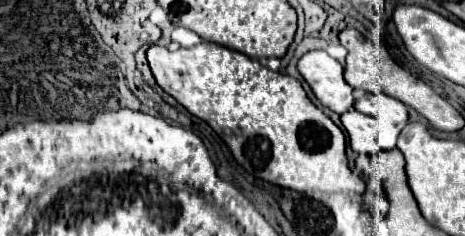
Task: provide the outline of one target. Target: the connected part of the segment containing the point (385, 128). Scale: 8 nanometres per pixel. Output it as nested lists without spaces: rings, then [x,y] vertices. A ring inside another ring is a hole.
[[[355,108],[341,114],[341,124],[349,134],[353,152],[375,156],[383,150],[393,150],[399,130],[403,126],[381,122],[369,114],[361,114]]]

